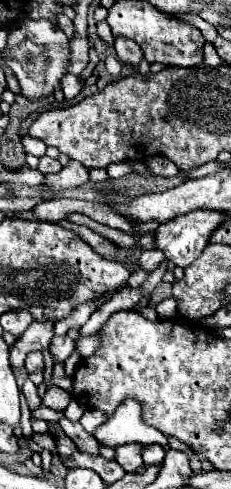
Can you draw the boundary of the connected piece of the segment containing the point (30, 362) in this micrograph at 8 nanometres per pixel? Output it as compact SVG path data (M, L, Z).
M33 351L27 355L27 361L25 361L25 371L27 373L35 373L35 371L41 371L45 367L43 363L43 353L41 351Z

